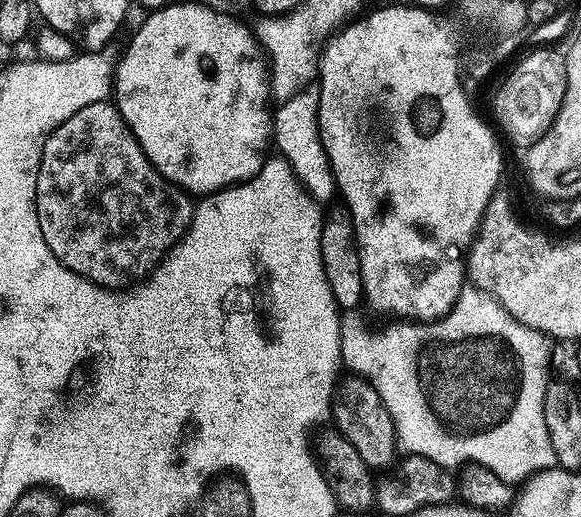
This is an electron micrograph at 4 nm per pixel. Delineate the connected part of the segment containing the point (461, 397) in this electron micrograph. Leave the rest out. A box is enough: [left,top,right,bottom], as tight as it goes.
[340,284,555,484]

